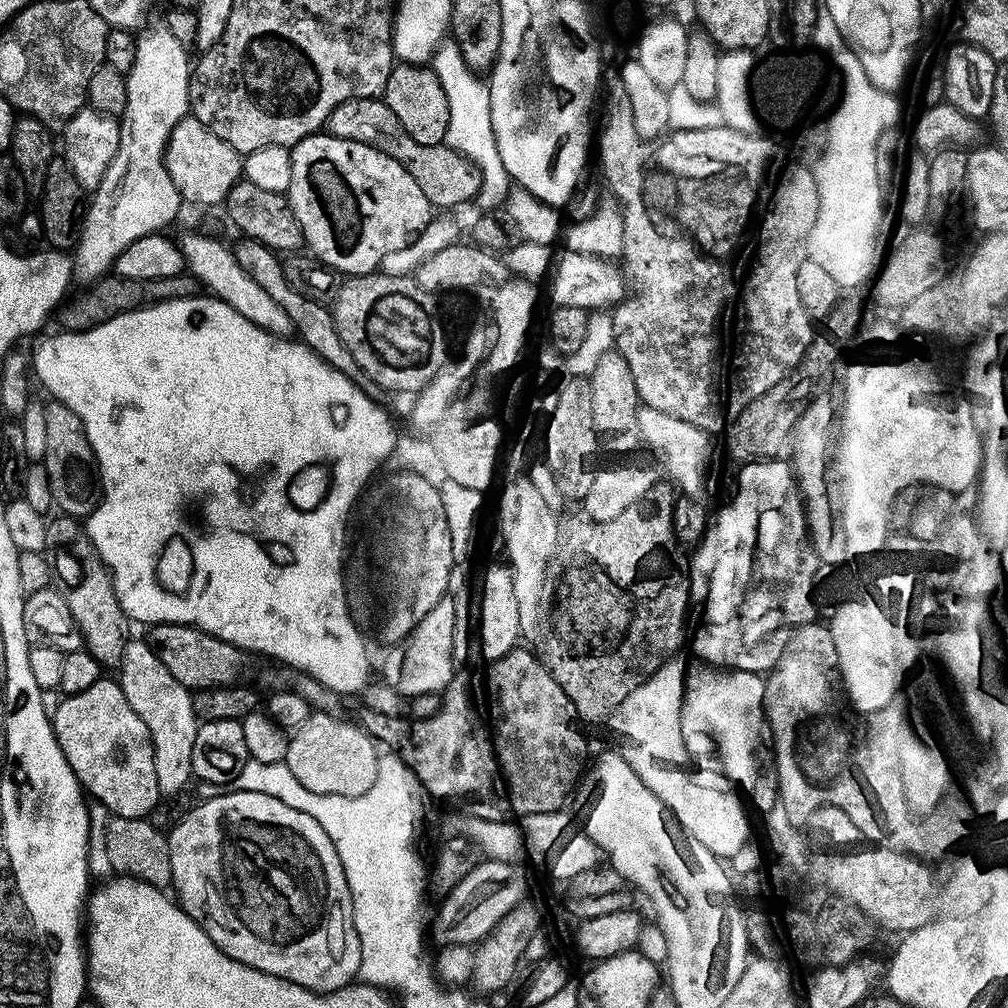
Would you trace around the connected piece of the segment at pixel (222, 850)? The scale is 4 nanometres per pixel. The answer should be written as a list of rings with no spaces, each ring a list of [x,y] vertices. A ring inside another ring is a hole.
[[[228,790],[225,796],[216,796],[213,800],[208,800],[205,804],[200,804],[197,808],[192,808],[176,824],[173,832],[167,833],[168,845],[172,851],[172,882],[175,899],[178,901],[184,913],[230,958],[250,966],[254,970],[262,970],[271,976],[282,978],[286,982],[294,982],[311,992],[337,992],[348,987],[357,979],[360,963],[362,962],[362,950],[354,930],[352,921],[352,895],[348,890],[346,876],[342,870],[342,862],[336,853],[336,847],[322,826],[310,818],[302,810],[294,810],[294,806],[286,806],[276,796],[271,796],[265,792],[237,792]]]

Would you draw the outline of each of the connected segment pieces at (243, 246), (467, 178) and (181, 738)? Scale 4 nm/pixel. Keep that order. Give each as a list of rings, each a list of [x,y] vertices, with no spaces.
[[[242,238],[240,240],[232,248],[235,254],[235,260],[242,266],[242,270],[246,271],[246,274],[250,275],[250,278],[253,278],[254,282],[262,287],[262,290],[266,294],[269,294],[270,298],[274,302],[277,302],[278,306],[281,306],[282,310],[286,312],[286,316],[290,318],[297,337],[316,356],[320,356],[326,363],[331,365],[332,368],[337,369],[340,373],[346,374],[370,399],[377,402],[381,401],[386,394],[384,389],[378,386],[376,382],[361,370],[361,367],[355,362],[353,355],[346,350],[337,333],[331,311],[325,305],[323,307],[316,301],[306,297],[309,295],[302,293],[288,282],[284,276],[283,263],[277,256],[277,253],[272,251],[271,248],[251,238]]]
[[[367,96],[342,102],[330,114],[326,132],[327,135],[346,138],[350,142],[362,142],[394,158],[394,162],[403,166],[410,178],[418,182],[418,187],[422,189],[422,194],[426,194],[428,203],[437,209],[464,204],[480,191],[480,173],[472,161],[449,148],[447,143],[422,146],[422,142],[414,142],[414,138],[410,138],[410,134],[402,130],[402,122],[394,118],[394,110],[390,110],[390,106],[386,106],[382,98]]]
[[[129,639],[118,665],[118,683],[126,694],[126,702],[146,722],[154,746],[154,770],[158,774],[158,790],[161,797],[168,798],[180,792],[193,779],[192,755],[198,721],[192,705],[192,692],[154,654],[154,650],[143,639]]]

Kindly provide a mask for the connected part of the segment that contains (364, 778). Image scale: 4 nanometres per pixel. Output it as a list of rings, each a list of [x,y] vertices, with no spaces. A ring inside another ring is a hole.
[[[326,712],[309,715],[308,720],[291,733],[288,741],[286,762],[294,778],[298,778],[306,790],[314,790],[314,794],[357,796],[366,794],[366,790],[374,786],[374,774],[378,770],[377,741],[355,723],[347,724],[340,718]]]

